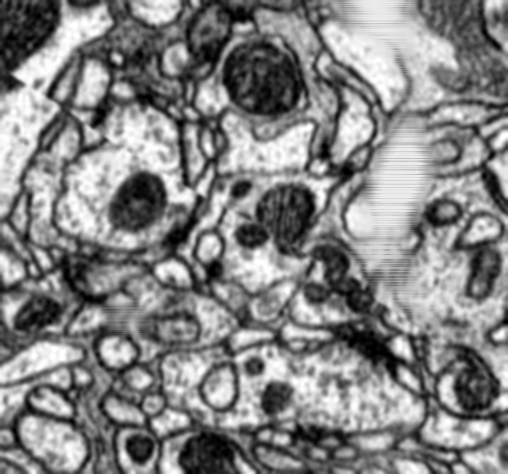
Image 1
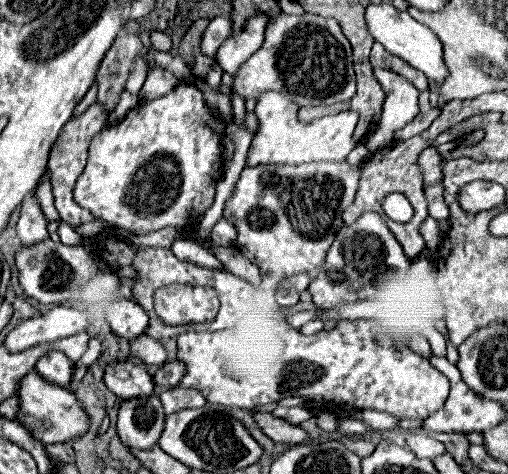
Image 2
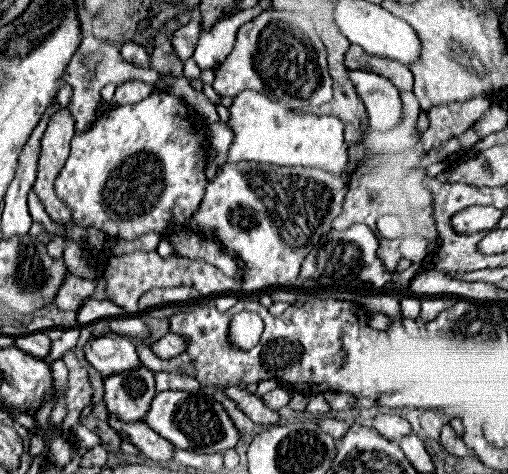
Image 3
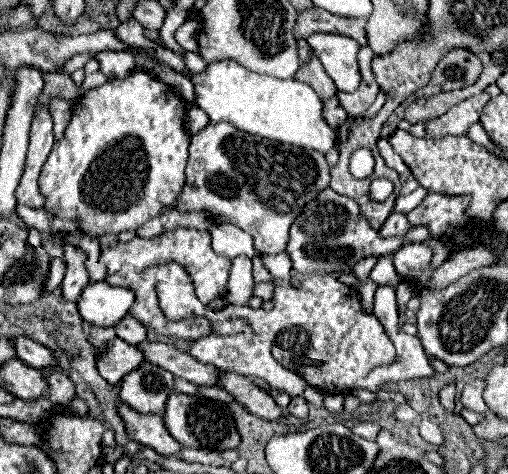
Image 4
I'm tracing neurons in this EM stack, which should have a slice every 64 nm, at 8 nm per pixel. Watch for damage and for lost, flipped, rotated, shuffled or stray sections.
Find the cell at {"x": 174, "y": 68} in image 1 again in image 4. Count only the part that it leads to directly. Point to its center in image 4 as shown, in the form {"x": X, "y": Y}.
{"x": 150, "y": 14}

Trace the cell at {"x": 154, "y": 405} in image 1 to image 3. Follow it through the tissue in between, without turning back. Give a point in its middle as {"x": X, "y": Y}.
{"x": 173, "y": 346}

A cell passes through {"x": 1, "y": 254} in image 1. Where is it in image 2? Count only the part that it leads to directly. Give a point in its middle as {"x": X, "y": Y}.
{"x": 32, "y": 228}

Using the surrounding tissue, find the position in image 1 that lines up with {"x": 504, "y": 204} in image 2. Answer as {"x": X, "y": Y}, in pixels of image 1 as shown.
{"x": 465, "y": 222}

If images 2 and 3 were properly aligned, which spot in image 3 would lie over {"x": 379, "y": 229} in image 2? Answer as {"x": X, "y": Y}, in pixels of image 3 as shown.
{"x": 364, "y": 242}

